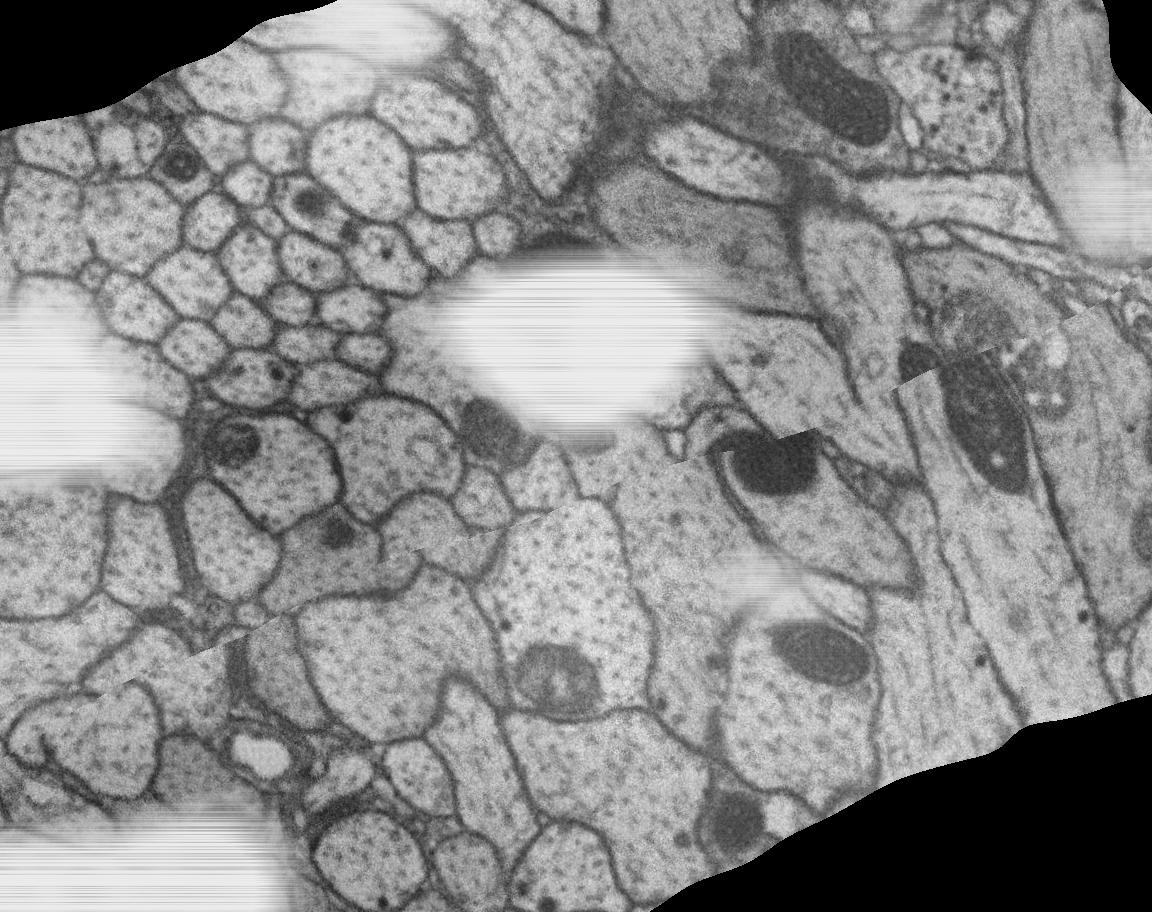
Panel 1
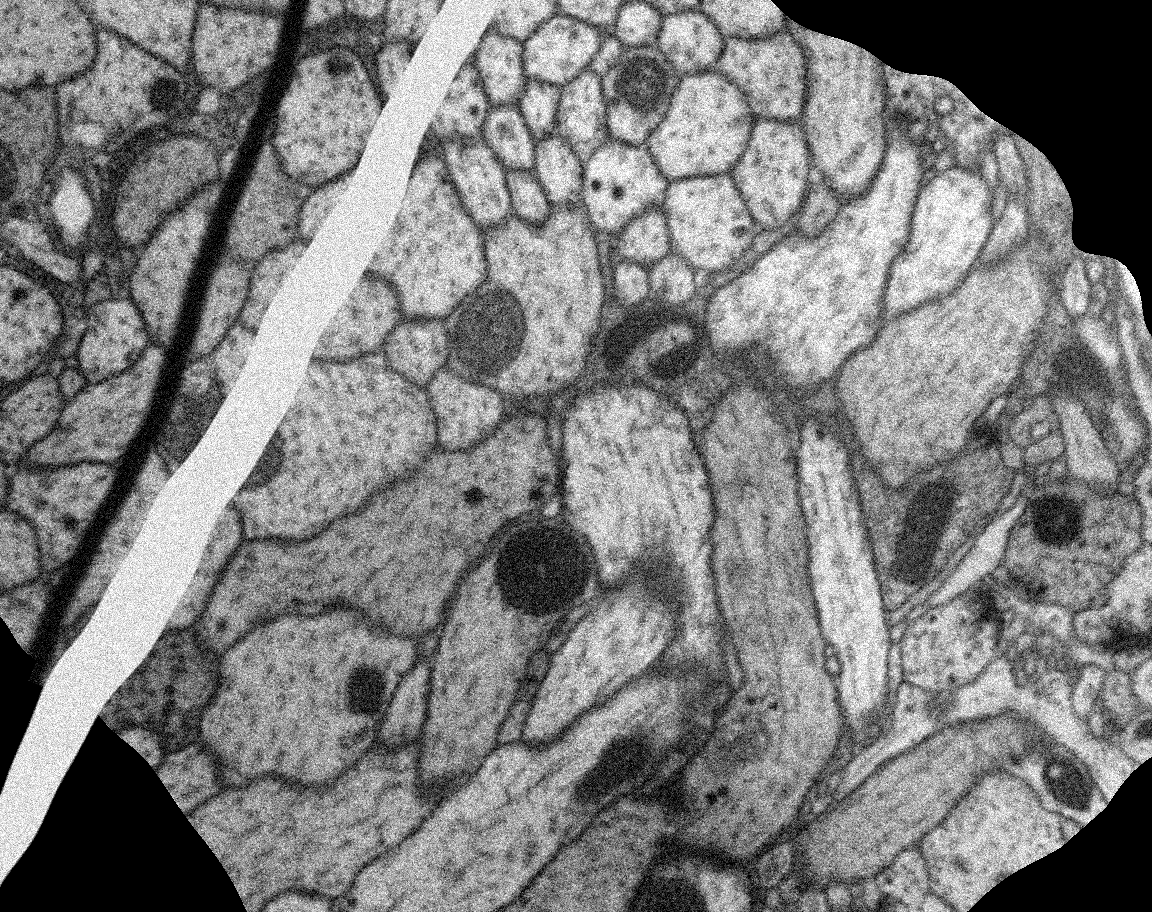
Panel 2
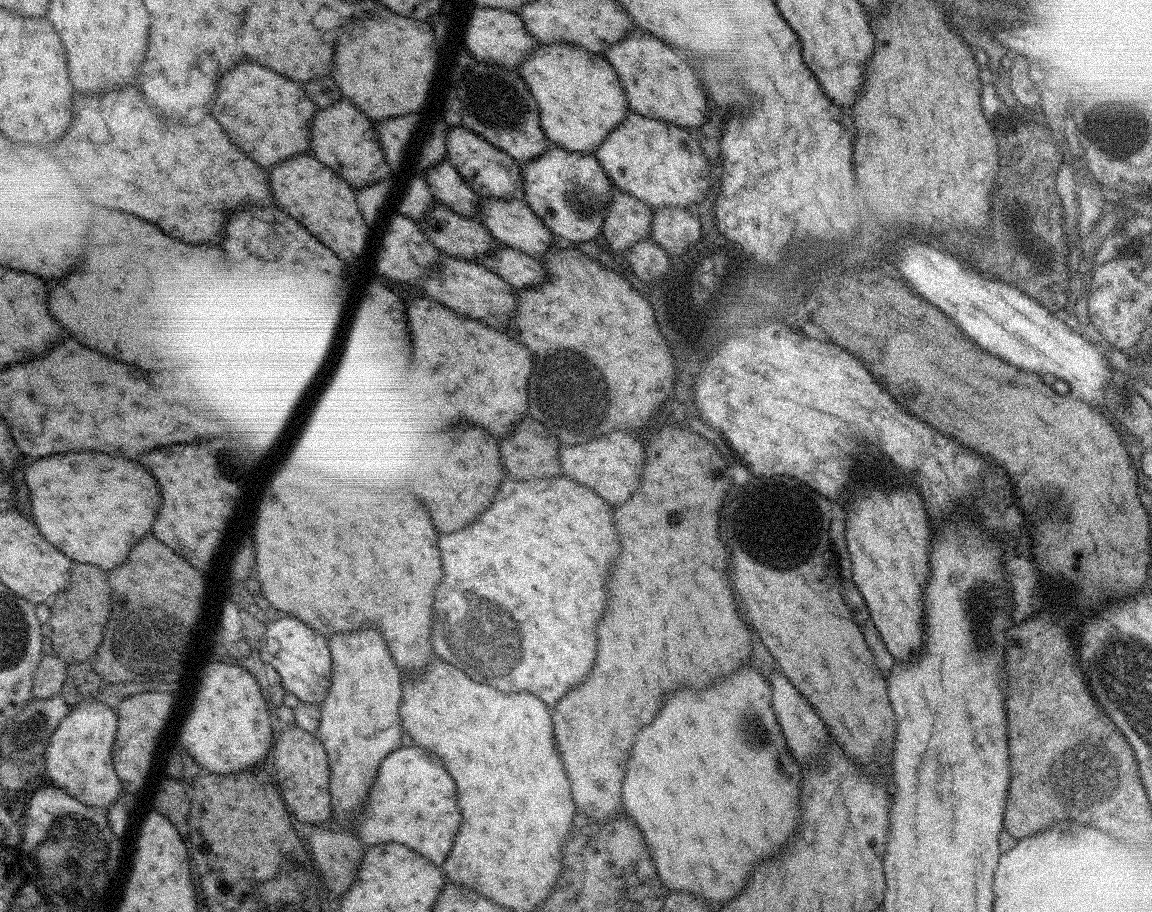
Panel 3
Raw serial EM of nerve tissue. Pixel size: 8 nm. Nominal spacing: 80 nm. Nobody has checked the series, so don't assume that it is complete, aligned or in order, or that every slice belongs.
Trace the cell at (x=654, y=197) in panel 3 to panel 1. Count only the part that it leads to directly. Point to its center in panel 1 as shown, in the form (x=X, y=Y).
(x=450, y=184)

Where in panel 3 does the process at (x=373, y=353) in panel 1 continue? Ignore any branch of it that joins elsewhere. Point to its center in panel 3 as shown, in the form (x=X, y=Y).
(x=523, y=271)

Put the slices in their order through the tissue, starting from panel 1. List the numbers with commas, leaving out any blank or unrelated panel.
1, 2, 3

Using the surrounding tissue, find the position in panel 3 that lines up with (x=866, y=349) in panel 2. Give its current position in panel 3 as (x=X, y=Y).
(x=856, y=139)

